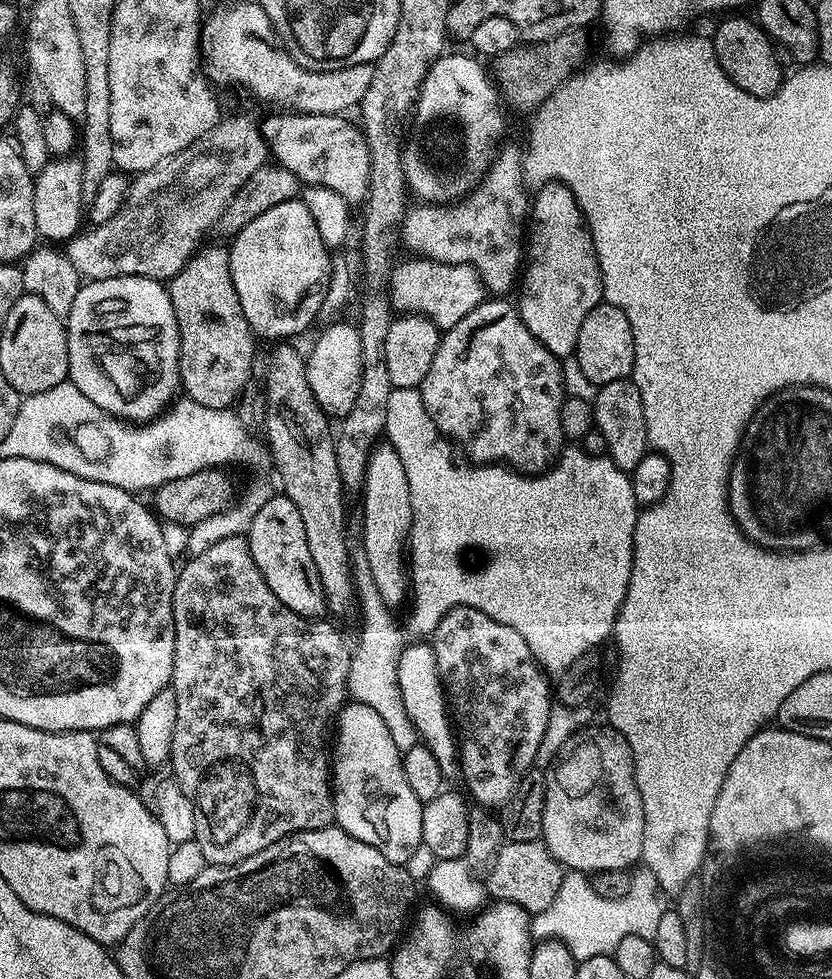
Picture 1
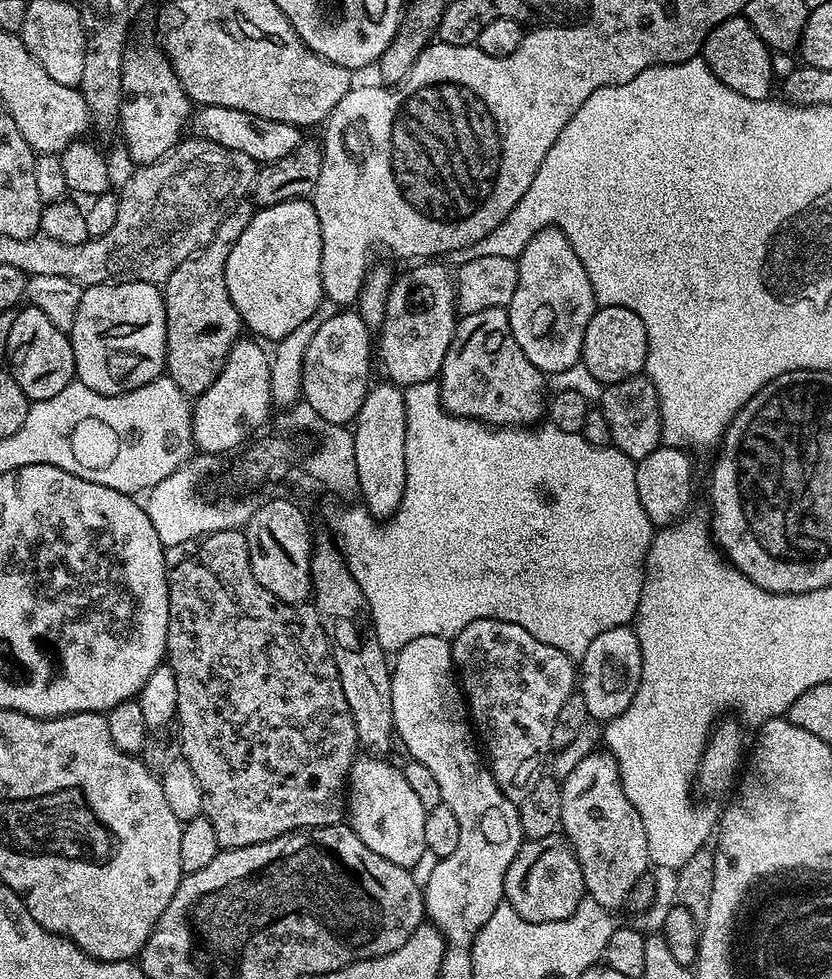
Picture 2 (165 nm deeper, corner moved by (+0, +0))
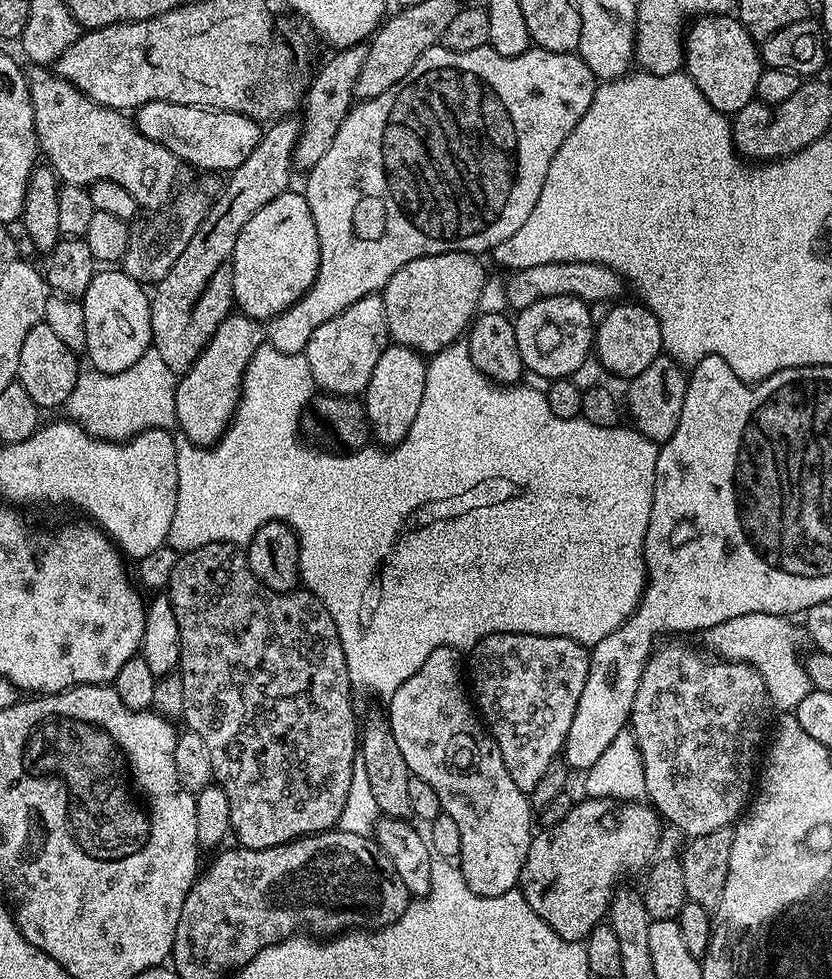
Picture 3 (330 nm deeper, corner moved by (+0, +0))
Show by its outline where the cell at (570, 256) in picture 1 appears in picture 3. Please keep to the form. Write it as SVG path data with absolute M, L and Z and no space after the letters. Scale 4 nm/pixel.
M555 296L554 298L542 298L542 302L534 302L534 306L526 306L519 309L515 317L516 337L518 338L518 350L522 354L522 362L525 369L536 372L540 376L549 378L571 377L578 366L590 355L594 348L594 316L593 309L584 301L573 296Z

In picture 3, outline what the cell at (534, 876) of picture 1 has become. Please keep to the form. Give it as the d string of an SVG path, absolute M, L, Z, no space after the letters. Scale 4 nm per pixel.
M583 799L573 803L570 814L566 814L562 822L531 837L518 885L518 891L532 907L533 916L539 916L551 931L557 932L564 940L581 942L587 940L597 924L607 917L613 895L621 883L620 875L623 872L643 873L653 863L662 825L656 809L644 802Z

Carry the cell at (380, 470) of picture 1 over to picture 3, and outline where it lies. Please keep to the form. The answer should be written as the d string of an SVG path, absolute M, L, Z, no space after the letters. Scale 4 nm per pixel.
M389 343L382 358L378 358L378 366L374 366L374 374L370 374L368 388L362 393L364 409L372 427L372 440L377 445L395 446L406 438L406 434L410 434L410 426L414 426L414 417L418 415L418 406L422 406L427 369L421 353L401 344Z

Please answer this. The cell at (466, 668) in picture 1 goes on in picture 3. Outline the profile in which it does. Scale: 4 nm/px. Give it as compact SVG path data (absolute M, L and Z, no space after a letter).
M495 632L479 640L475 648L471 649L469 656L472 657L467 657L466 676L470 681L470 692L474 697L475 707L478 709L488 731L492 733L492 737L498 742L498 750L502 750L502 762L506 762L506 771L510 773L514 786L518 786L518 790L522 790L525 794L529 794L534 790L534 786L541 780L542 774L545 773L550 762L554 762L556 757L563 753L564 743L570 730L570 722L574 722L574 710L578 710L578 698L582 698L582 686L586 686L589 655L589 649L585 645L574 642L570 638L539 636L529 632Z

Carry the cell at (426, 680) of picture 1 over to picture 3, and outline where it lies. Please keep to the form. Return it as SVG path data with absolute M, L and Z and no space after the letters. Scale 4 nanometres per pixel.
M439 648L434 650L434 654L430 654L430 658L426 658L426 662L422 662L422 666L418 666L418 674L410 674L410 678L406 678L406 682L402 682L402 686L398 686L398 690L390 697L387 704L386 719L388 725L392 727L394 742L398 742L398 750L402 750L402 758L406 758L408 771L413 776L422 778L422 782L434 786L434 790L438 793L438 802L443 815L454 818L454 822L458 826L458 831L460 831L462 837L462 850L458 857L458 864L468 864L468 872L472 872L472 864L496 864L496 893L513 891L520 883L522 866L526 862L526 854L530 843L530 831L528 832L529 797L522 790L518 790L518 786L514 786L510 773L506 771L506 762L502 762L502 750L498 750L498 742L482 723L481 717L470 699L470 692L466 687L466 664L462 659L461 649Z

